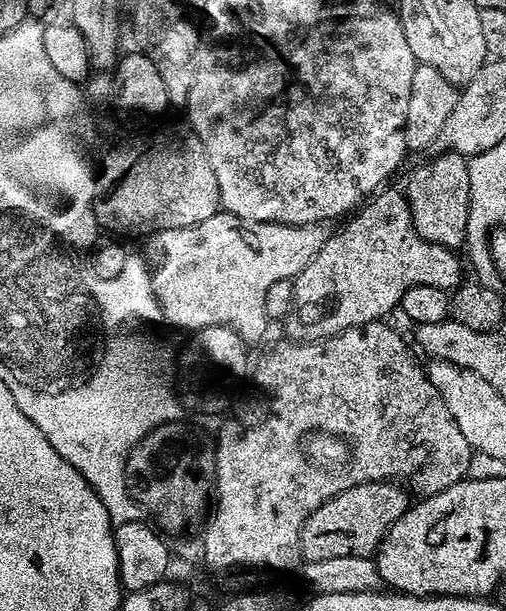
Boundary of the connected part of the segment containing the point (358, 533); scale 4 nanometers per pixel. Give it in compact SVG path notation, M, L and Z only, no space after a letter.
M373 480L336 494L304 522L300 534L303 557L306 560L344 558L347 554L373 557L390 527L411 507L409 495L411 493L394 480Z

